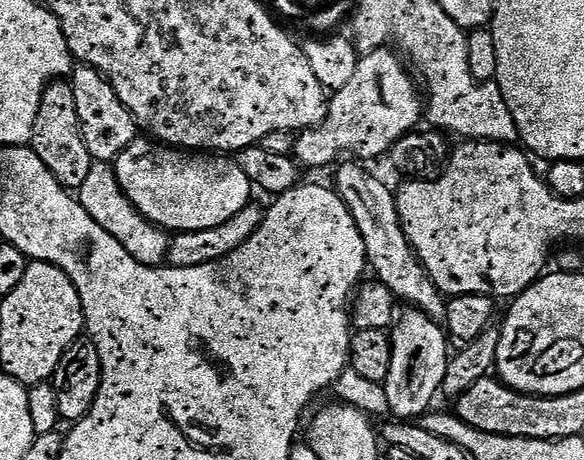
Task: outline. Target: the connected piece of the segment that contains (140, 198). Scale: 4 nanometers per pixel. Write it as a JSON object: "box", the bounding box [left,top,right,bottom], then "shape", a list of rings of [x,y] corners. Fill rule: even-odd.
{"box":[115,139,255,234],"shape":[[[153,139],[133,141],[127,151],[117,156],[115,172],[119,187],[133,206],[150,223],[170,234],[219,227],[219,223],[235,219],[243,207],[250,205],[249,196],[255,193],[255,186],[236,160],[225,155],[174,149]]]}

